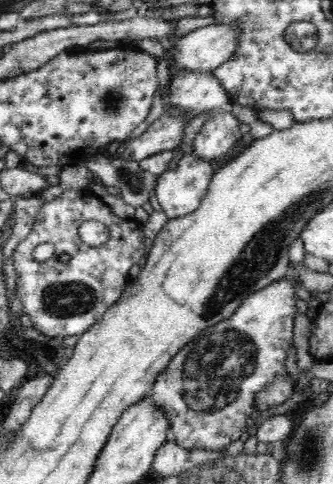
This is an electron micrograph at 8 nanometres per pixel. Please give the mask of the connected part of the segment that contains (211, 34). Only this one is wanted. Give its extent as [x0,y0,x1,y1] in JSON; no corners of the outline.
[174,24,244,72]

